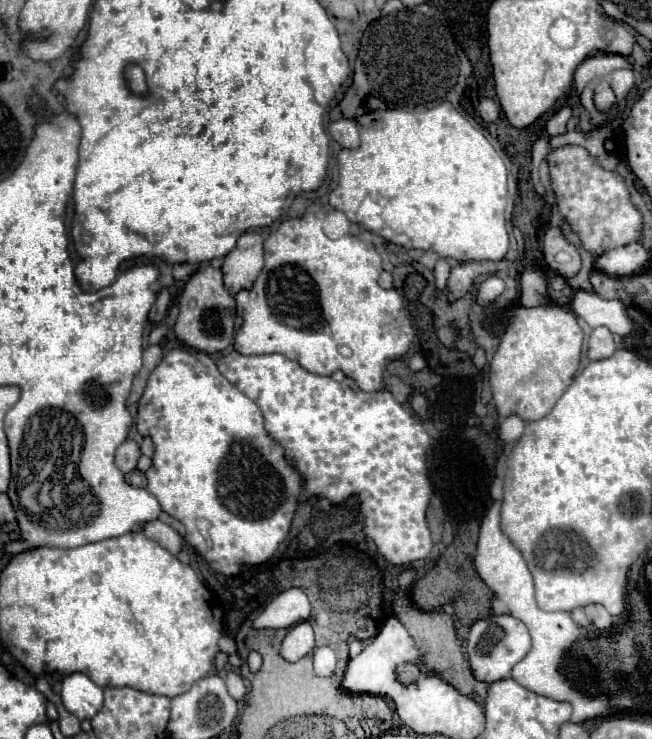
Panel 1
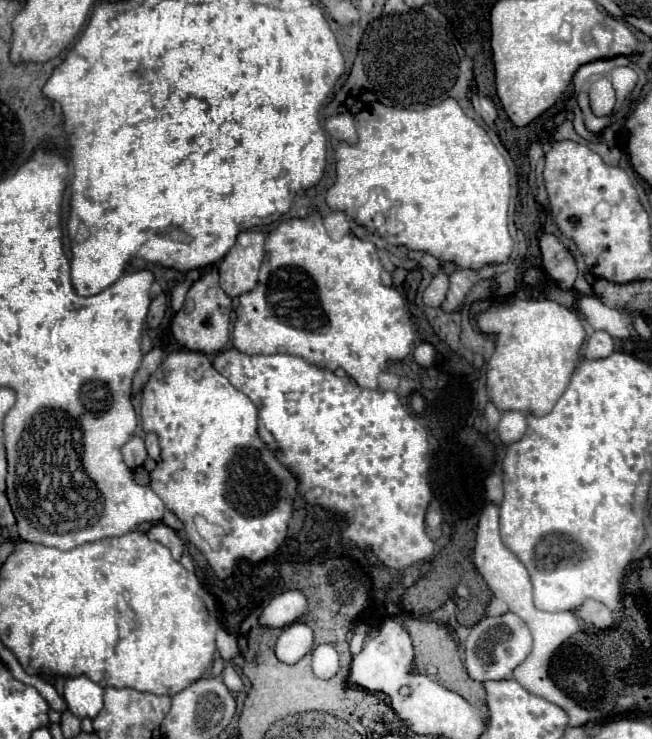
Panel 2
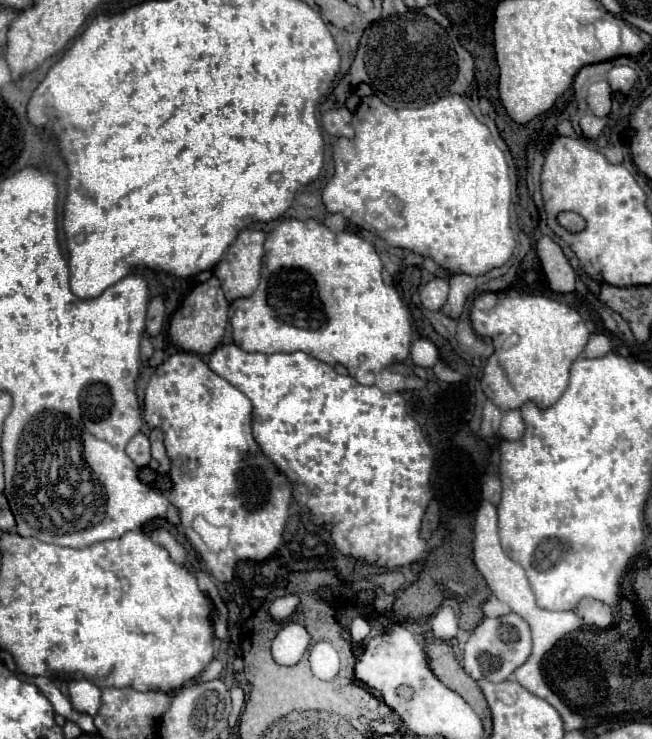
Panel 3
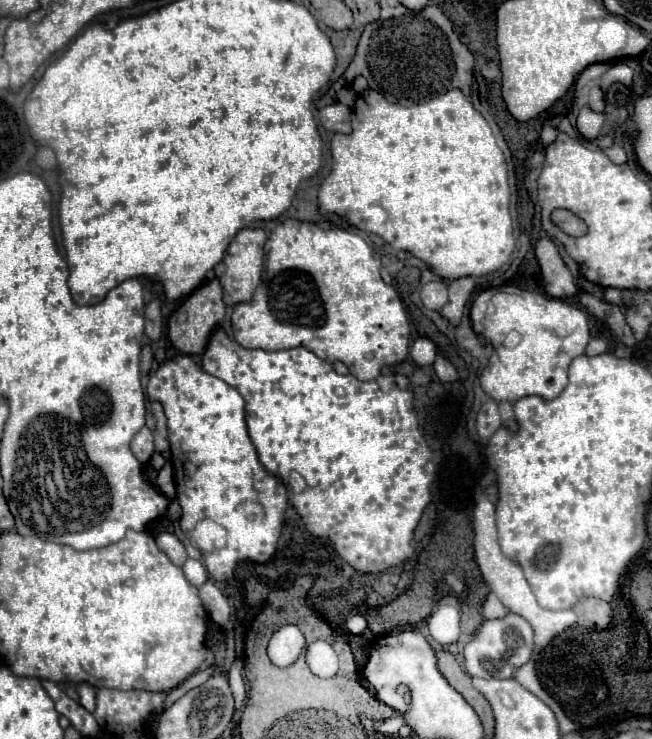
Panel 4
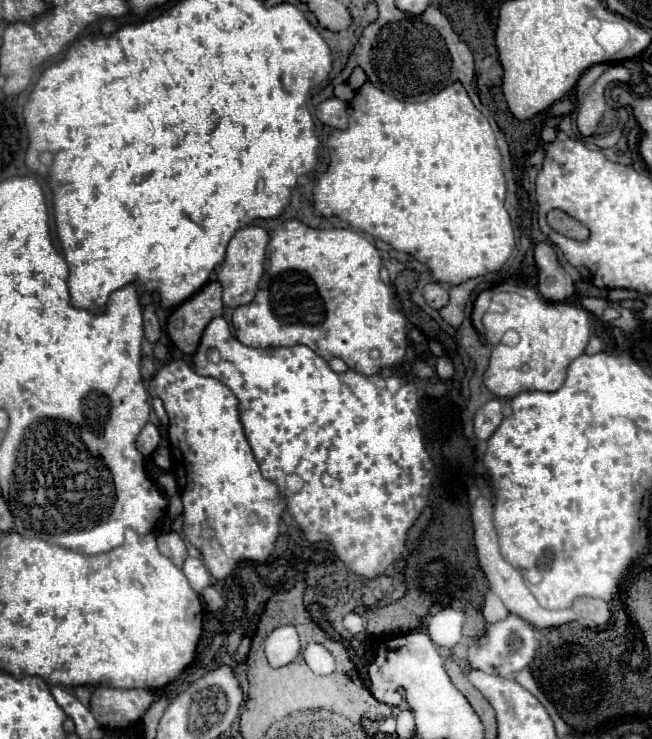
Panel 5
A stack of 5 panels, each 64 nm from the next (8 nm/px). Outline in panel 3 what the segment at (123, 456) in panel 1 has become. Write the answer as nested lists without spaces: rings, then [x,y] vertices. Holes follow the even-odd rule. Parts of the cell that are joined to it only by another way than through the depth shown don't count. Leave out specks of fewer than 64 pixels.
[[[138,432],[126,446],[126,454],[136,462],[136,466],[146,466],[152,456],[150,456],[150,440],[146,434]]]

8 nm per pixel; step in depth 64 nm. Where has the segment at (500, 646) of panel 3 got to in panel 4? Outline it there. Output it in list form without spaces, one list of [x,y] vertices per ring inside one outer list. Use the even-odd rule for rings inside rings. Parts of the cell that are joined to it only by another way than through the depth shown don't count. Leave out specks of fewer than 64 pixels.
[[[506,614],[498,620],[486,620],[478,634],[466,644],[466,672],[470,676],[482,678],[512,678],[512,674],[524,666],[534,650],[534,632],[532,626],[518,614]]]

